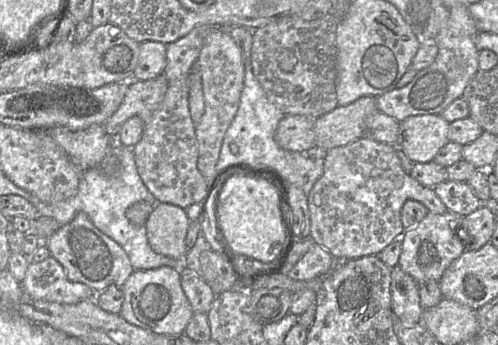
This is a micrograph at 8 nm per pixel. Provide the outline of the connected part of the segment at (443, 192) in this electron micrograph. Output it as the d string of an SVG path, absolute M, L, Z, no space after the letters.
M446 180L433 189L448 211L459 216L469 215L482 206L482 201L474 194L467 182Z

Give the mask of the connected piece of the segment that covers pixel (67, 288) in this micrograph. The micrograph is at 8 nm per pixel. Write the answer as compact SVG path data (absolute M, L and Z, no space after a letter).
M52 256L38 263L30 262L21 285L29 298L62 304L76 304L97 295L87 285L70 281Z

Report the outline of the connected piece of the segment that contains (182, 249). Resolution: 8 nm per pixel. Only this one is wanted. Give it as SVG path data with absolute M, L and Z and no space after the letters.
M157 203L146 221L146 233L150 247L157 254L182 261L188 252L186 235L190 221L186 209Z

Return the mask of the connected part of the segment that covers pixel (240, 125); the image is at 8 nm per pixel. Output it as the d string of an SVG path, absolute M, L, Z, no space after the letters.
M245 61L244 85L237 113L225 132L216 171L233 164L253 166L276 174L285 182L300 187L308 196L324 172L323 156L309 157L302 152L281 148L274 139L279 122L285 114L267 98L262 86L252 72L252 61Z

